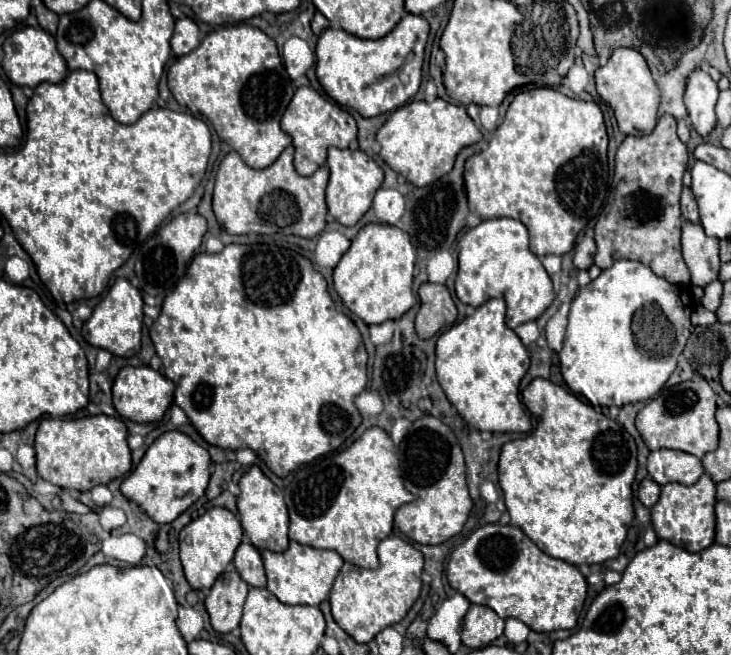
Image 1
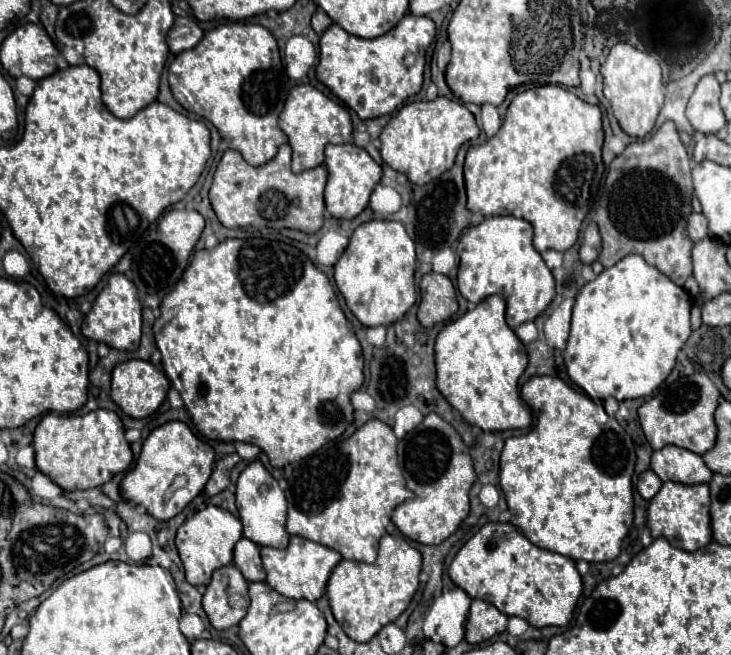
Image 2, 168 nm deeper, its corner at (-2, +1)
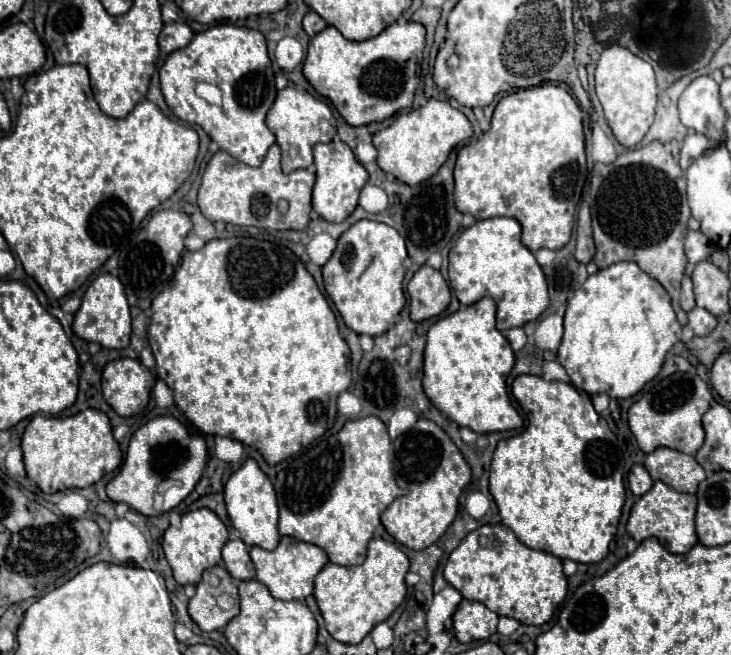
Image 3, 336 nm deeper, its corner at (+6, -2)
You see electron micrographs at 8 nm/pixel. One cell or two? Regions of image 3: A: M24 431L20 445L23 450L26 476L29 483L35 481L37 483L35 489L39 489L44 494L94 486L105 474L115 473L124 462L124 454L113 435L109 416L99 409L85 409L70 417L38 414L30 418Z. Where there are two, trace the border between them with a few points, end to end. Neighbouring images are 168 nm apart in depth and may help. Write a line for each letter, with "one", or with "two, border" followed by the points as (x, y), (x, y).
A: one

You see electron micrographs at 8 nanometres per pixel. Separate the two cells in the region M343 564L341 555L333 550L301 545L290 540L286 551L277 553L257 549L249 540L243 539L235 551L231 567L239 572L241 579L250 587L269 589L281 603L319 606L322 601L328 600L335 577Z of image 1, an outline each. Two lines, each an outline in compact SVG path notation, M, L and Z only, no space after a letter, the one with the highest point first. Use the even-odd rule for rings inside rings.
M243 539L238 545L231 567L250 587L266 588L267 578L260 549L249 540Z
M290 540L286 551L277 553L264 549L260 553L267 578L266 588L286 605L319 606L328 600L335 577L344 564L336 551L301 545L293 540Z

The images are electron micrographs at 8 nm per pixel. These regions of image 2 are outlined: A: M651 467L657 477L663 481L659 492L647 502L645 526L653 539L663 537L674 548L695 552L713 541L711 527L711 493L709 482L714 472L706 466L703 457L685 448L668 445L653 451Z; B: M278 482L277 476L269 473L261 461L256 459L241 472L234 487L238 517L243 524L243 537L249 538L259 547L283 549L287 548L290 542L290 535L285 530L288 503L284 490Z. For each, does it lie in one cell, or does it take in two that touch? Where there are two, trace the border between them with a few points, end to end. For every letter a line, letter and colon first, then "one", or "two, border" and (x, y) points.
A: two, border (663, 482), (671, 480), (686, 484), (708, 483)
B: one

